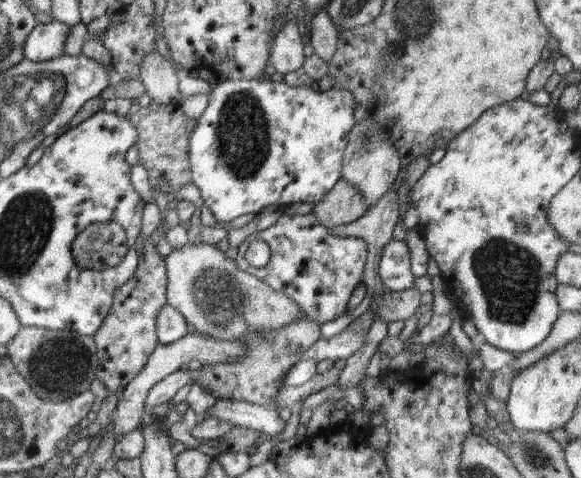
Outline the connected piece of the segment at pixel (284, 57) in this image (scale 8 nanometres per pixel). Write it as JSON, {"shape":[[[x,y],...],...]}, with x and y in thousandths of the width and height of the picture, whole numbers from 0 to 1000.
{"shape":[[[497,38],[473,75],[465,105],[463,142],[485,157],[508,151],[523,136],[522,71],[511,61],[511,42]]]}

